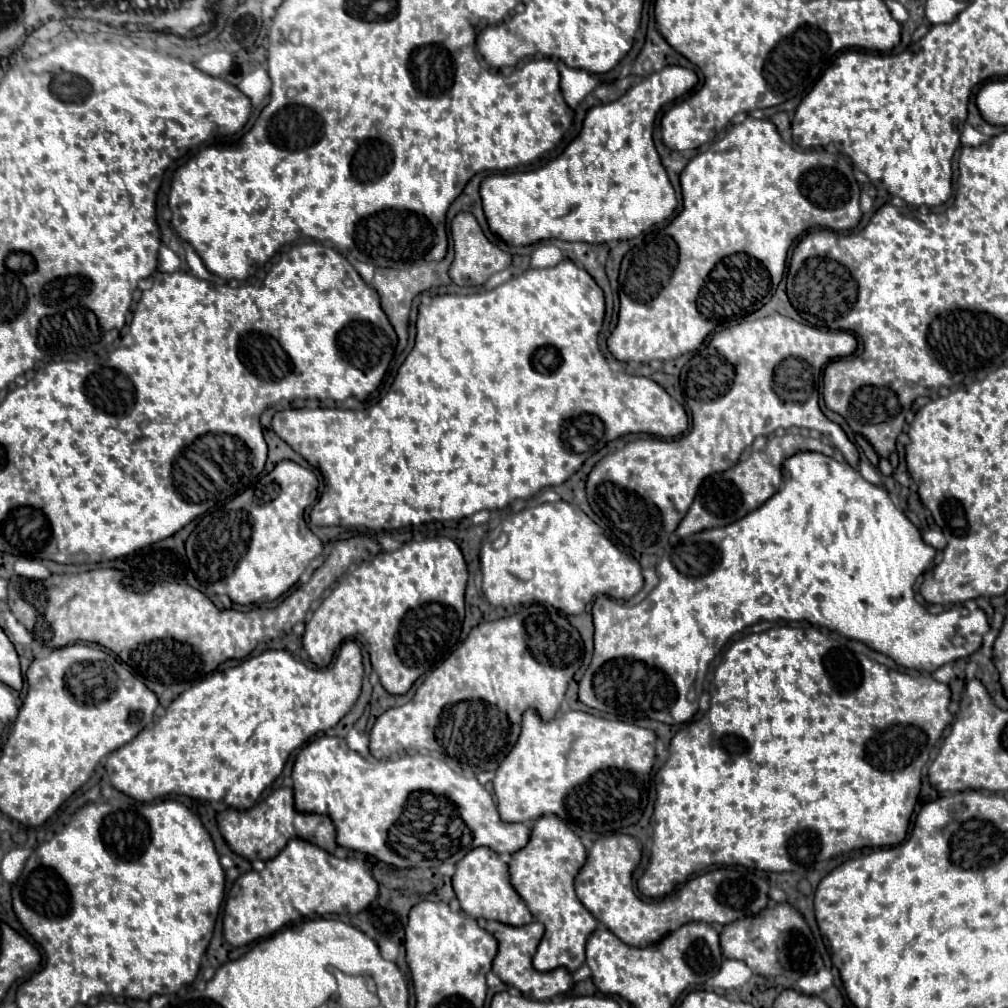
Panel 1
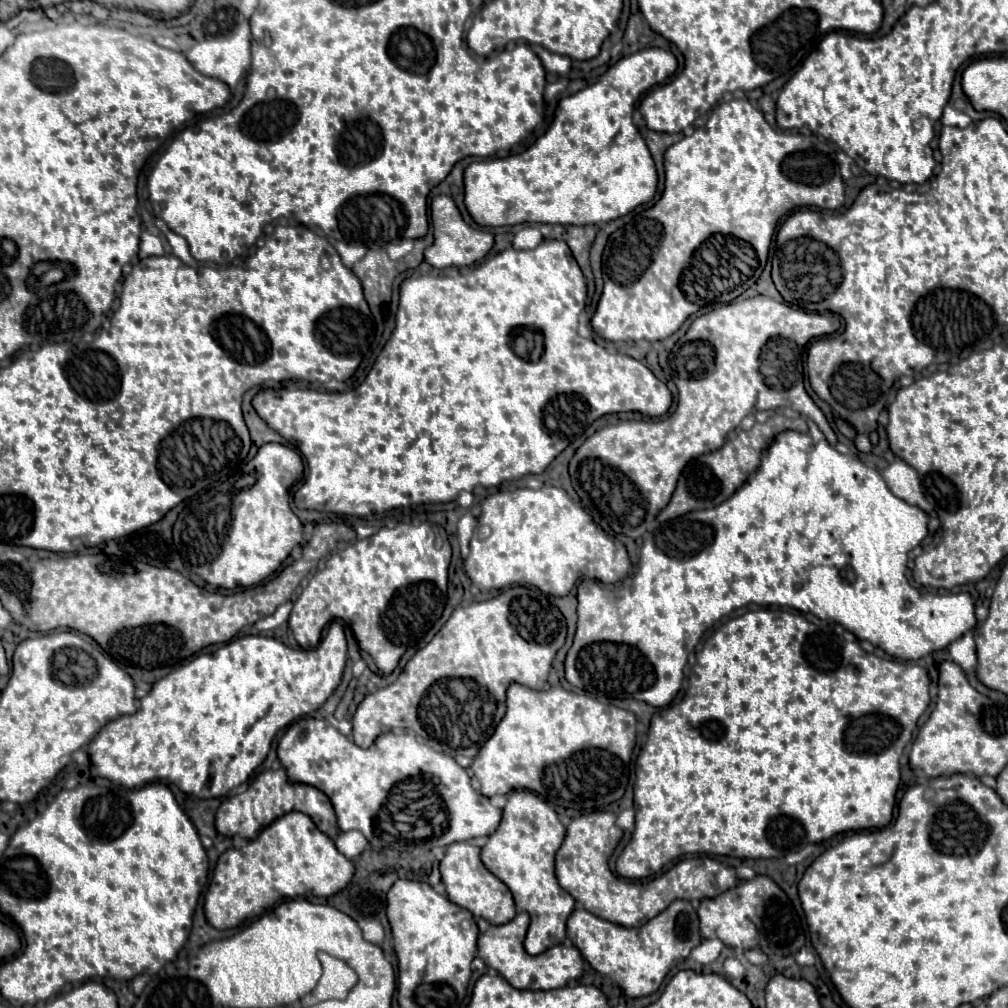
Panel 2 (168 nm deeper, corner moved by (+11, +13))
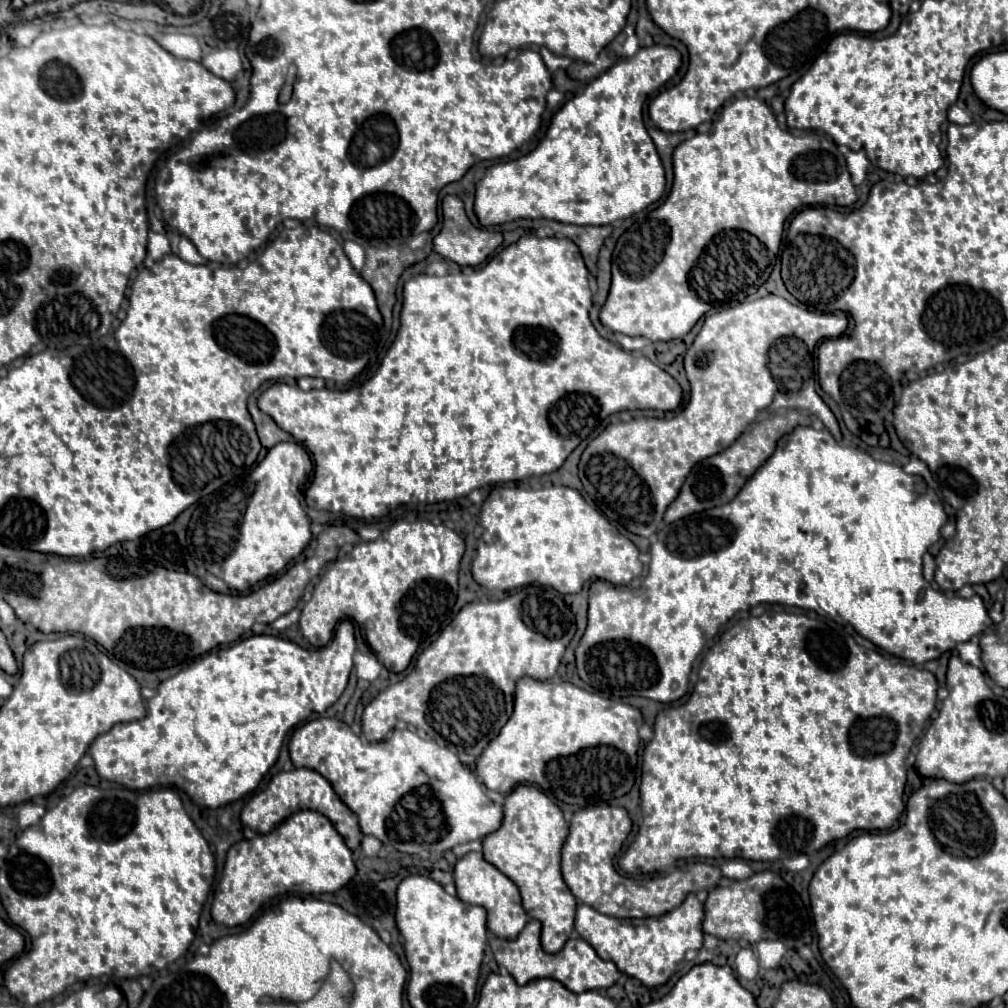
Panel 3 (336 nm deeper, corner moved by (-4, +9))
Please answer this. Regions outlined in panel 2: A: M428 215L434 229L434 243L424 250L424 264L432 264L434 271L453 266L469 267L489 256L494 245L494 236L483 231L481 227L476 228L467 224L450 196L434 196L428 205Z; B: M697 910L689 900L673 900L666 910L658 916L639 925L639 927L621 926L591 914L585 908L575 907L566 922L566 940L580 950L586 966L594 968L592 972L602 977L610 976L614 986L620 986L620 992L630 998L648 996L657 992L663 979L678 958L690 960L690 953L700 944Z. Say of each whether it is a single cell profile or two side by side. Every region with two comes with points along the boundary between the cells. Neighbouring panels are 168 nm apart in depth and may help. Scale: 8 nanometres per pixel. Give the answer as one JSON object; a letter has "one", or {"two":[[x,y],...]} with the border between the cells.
{"A":"one","B":"one"}

